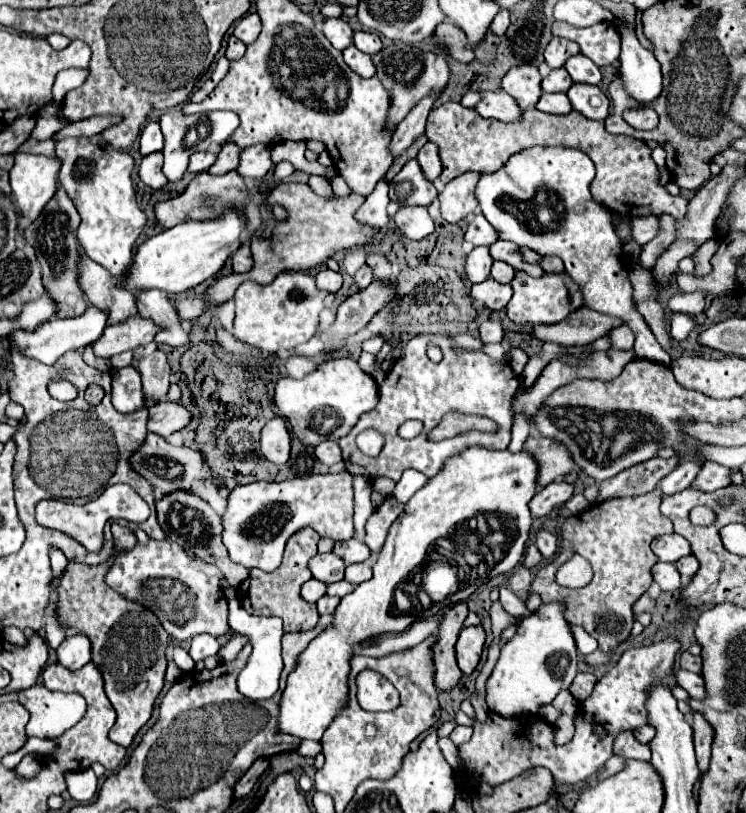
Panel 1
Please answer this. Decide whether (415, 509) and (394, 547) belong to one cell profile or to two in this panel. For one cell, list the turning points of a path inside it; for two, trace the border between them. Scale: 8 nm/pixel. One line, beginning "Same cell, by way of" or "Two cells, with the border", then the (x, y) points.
Same cell, by way of (407, 527)

